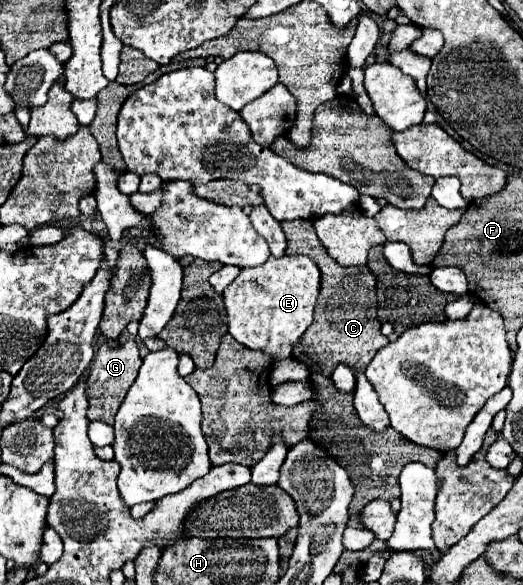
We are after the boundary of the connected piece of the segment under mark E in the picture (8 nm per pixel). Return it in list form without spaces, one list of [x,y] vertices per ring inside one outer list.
[[[306,255],[268,257],[260,267],[242,269],[224,291],[228,333],[248,349],[260,349],[274,361],[290,357],[292,345],[312,325],[314,305],[320,291],[320,271]]]

